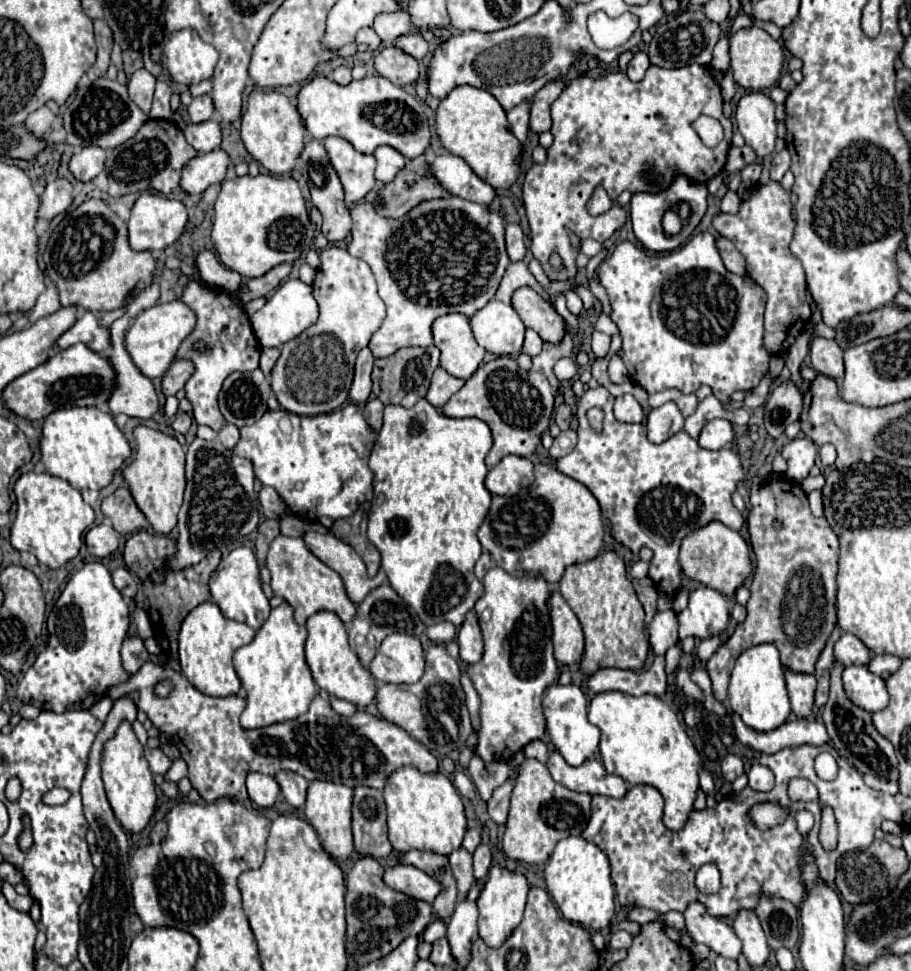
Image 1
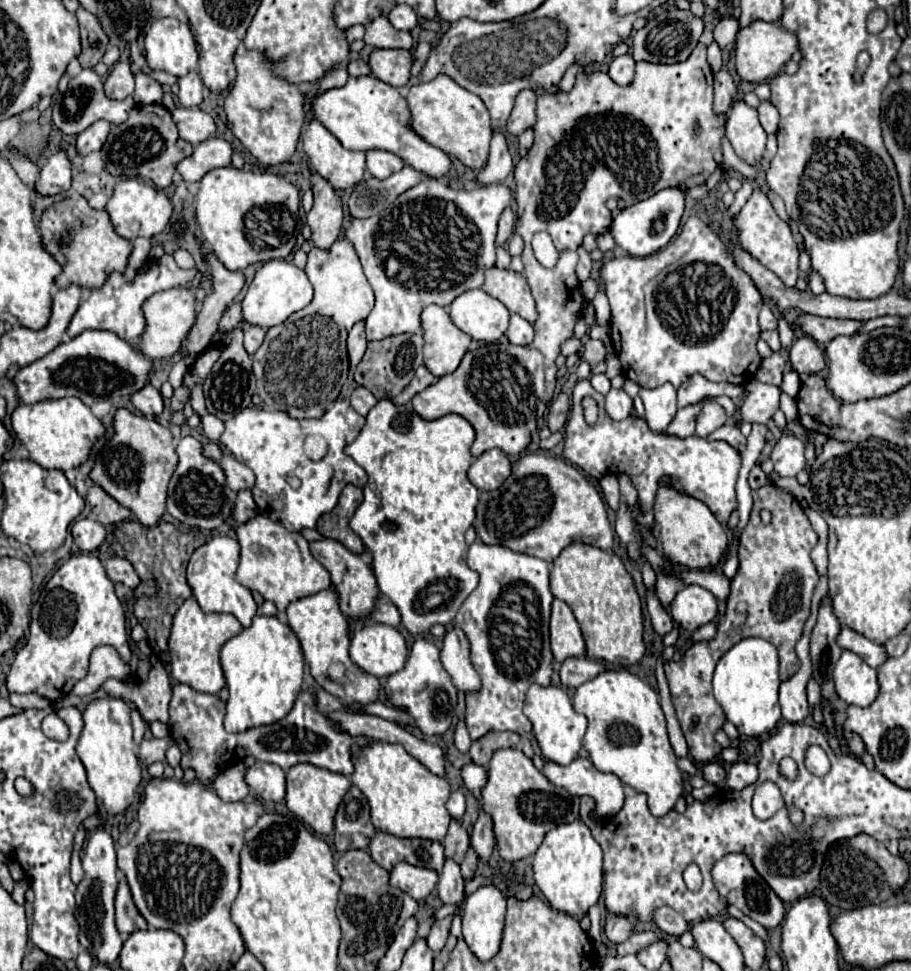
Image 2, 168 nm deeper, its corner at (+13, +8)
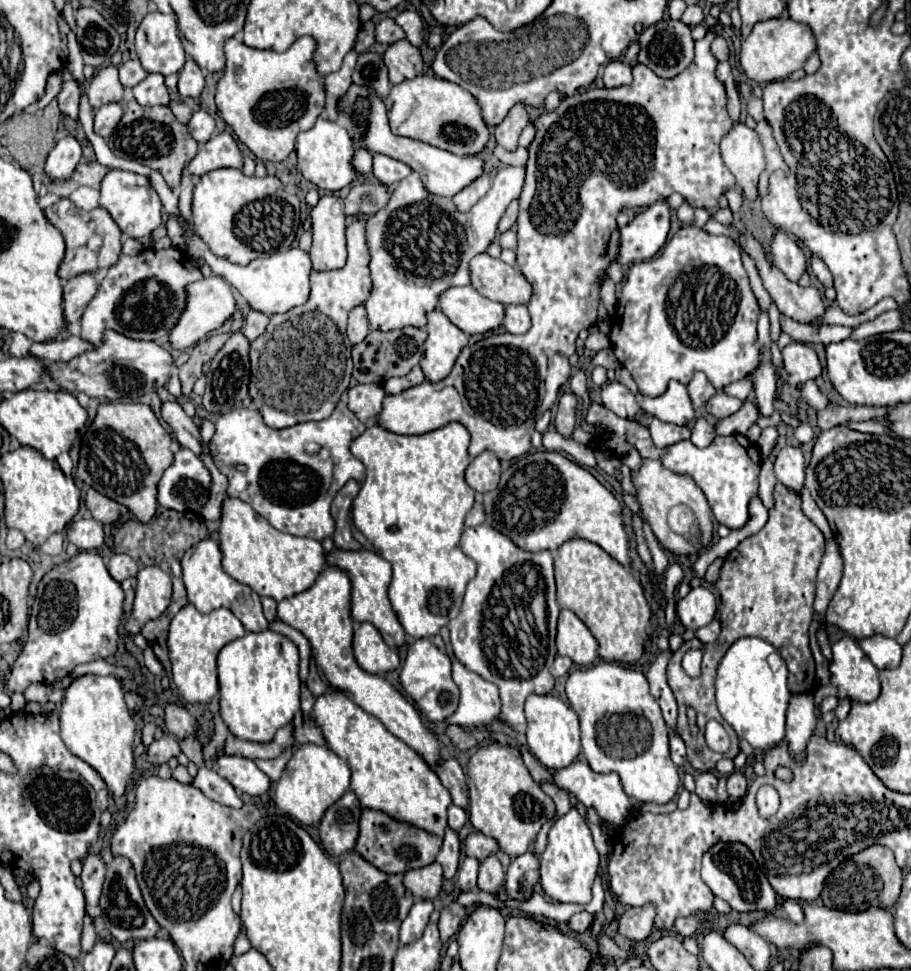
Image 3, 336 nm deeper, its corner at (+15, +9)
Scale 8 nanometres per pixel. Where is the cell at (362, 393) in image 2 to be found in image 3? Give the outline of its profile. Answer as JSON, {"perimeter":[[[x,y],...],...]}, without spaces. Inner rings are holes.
{"perimeter":[[[356,384],[348,390],[348,408],[362,420],[370,422],[382,412],[384,390],[378,384]]]}

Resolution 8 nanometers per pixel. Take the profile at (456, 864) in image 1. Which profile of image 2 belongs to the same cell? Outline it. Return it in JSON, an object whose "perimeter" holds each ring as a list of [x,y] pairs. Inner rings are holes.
{"perimeter":[[[452,819],[450,829],[448,829],[442,845],[446,849],[446,857],[450,857],[450,859],[454,859],[454,861],[460,863],[464,859],[468,847],[470,847],[470,837],[468,837],[466,829],[458,821]]]}

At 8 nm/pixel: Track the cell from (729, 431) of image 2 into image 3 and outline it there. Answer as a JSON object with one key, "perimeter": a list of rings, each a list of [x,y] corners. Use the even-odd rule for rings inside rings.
{"perimeter":[[[698,418],[696,422],[694,422],[694,428],[692,428],[692,438],[690,438],[698,448],[704,448],[704,446],[708,446],[712,440],[714,440],[714,436],[712,436],[712,420],[708,420],[708,418]]]}

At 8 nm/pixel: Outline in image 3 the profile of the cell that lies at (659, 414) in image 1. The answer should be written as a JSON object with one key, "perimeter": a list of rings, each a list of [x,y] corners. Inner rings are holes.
{"perimeter":[[[622,366],[616,368],[616,380],[620,384],[624,384],[636,396],[638,406],[646,414],[650,414],[662,422],[672,422],[672,424],[690,424],[694,420],[694,408],[692,408],[692,402],[690,402],[690,396],[686,392],[684,384],[672,380],[668,384],[668,390],[662,396],[650,398],[650,396],[644,396],[636,388],[636,384],[634,384],[632,376],[626,372],[626,368],[622,368]]]}

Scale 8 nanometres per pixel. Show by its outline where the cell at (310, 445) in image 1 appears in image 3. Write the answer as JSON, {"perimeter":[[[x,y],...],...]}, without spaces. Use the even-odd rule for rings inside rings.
{"perimeter":[[[342,398],[334,412],[320,422],[302,422],[290,428],[268,428],[260,412],[250,408],[234,408],[216,420],[216,432],[212,436],[214,462],[228,476],[228,494],[248,502],[260,516],[264,516],[280,532],[294,536],[308,536],[314,540],[330,538],[334,532],[334,520],[330,516],[330,504],[336,492],[348,482],[364,482],[364,464],[350,452],[350,442],[366,430],[346,406]],[[316,440],[320,452],[308,456],[302,448],[304,442]],[[234,464],[246,464],[246,472],[236,472]]]}

